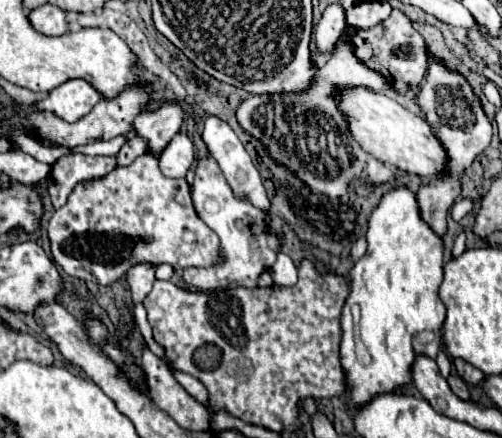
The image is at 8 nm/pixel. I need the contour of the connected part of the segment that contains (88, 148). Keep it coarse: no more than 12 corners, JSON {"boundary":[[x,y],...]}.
{"boundary":[[127,137],[71,149],[83,155],[117,155]]}

